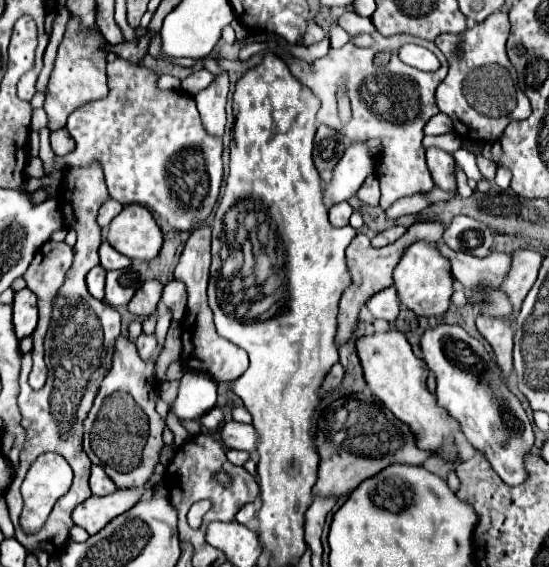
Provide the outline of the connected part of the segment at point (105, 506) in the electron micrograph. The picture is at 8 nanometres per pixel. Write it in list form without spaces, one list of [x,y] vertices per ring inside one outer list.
[[[159,463],[155,467],[155,473],[153,473],[151,481],[147,481],[143,487],[117,489],[115,493],[105,495],[105,497],[91,495],[89,499],[85,499],[81,505],[75,507],[75,511],[73,511],[75,525],[83,527],[89,535],[95,535],[111,519],[115,519],[117,515],[121,515],[121,513],[129,511],[131,507],[135,507],[147,489],[151,489],[155,483],[159,483],[164,479],[165,471],[166,467]]]

